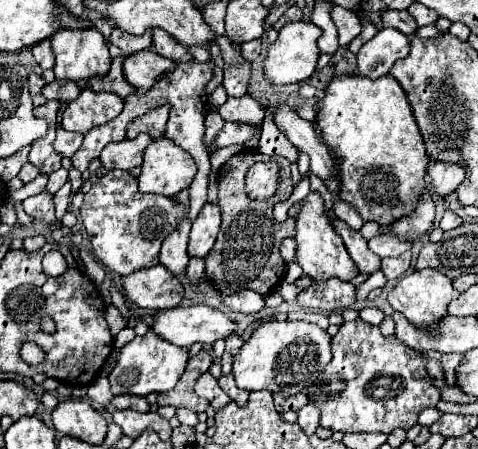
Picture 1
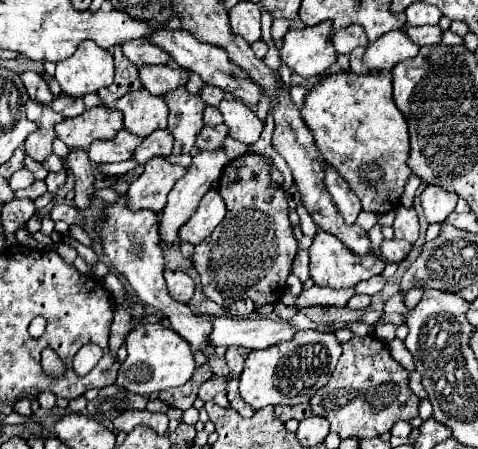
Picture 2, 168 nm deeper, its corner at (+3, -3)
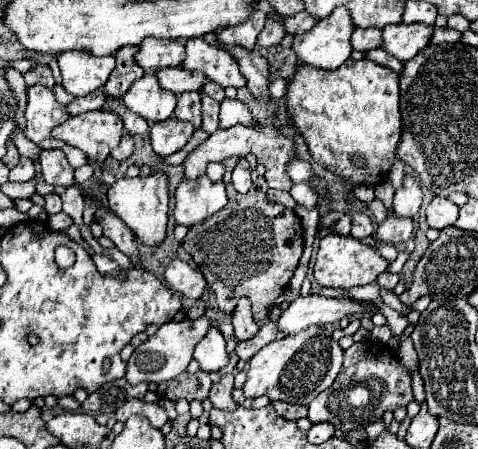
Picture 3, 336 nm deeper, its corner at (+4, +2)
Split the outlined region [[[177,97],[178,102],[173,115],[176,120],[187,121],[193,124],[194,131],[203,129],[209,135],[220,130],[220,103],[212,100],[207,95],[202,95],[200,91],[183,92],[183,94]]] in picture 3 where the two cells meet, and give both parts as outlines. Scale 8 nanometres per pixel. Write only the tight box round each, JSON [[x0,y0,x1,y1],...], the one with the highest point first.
[[173,91,202,131],[201,95,220,135]]

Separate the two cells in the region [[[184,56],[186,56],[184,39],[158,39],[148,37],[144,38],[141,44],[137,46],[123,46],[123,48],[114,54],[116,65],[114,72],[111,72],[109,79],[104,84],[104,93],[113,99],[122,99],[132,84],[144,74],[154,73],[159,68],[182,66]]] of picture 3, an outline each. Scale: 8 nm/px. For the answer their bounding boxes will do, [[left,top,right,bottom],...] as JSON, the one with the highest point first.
[[135,38,185,73],[104,45,146,99]]

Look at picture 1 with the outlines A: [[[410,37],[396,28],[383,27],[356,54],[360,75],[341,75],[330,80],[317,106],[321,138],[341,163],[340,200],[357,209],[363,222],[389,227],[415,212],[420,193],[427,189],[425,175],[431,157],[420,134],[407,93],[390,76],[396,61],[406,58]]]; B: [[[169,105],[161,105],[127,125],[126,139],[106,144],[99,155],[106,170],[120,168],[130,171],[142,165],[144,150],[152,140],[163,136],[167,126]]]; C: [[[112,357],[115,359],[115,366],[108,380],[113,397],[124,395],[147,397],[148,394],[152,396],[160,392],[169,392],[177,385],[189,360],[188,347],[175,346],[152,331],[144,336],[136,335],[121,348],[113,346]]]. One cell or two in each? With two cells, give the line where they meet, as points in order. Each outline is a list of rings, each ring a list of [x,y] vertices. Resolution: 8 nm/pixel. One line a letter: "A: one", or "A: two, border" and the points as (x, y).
A: two, border (389, 74), (386, 73), (375, 78), (360, 75)
B: two, border (126, 139), (132, 139), (142, 132), (152, 139)
C: one

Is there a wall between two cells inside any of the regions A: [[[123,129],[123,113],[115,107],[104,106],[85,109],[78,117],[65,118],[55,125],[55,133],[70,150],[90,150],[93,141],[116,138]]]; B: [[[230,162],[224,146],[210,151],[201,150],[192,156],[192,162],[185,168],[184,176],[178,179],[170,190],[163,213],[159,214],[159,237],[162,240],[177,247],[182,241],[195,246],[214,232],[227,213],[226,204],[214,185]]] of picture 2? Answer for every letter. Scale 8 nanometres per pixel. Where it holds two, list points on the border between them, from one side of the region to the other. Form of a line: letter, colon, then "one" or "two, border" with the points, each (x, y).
A: one
B: two, border (214, 186), (201, 197), (195, 210), (177, 231), (181, 241)

